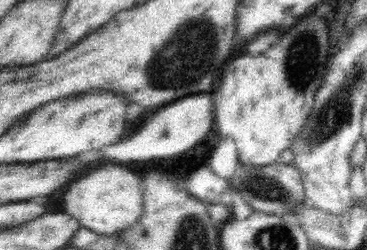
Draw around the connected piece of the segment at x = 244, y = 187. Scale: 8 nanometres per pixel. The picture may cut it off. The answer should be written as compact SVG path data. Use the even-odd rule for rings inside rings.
M278 161L269 166L246 166L238 163L232 177L231 187L234 187L242 197L256 211L274 214L286 218L293 218L293 213L305 201L305 189L302 183L302 174L293 164Z

